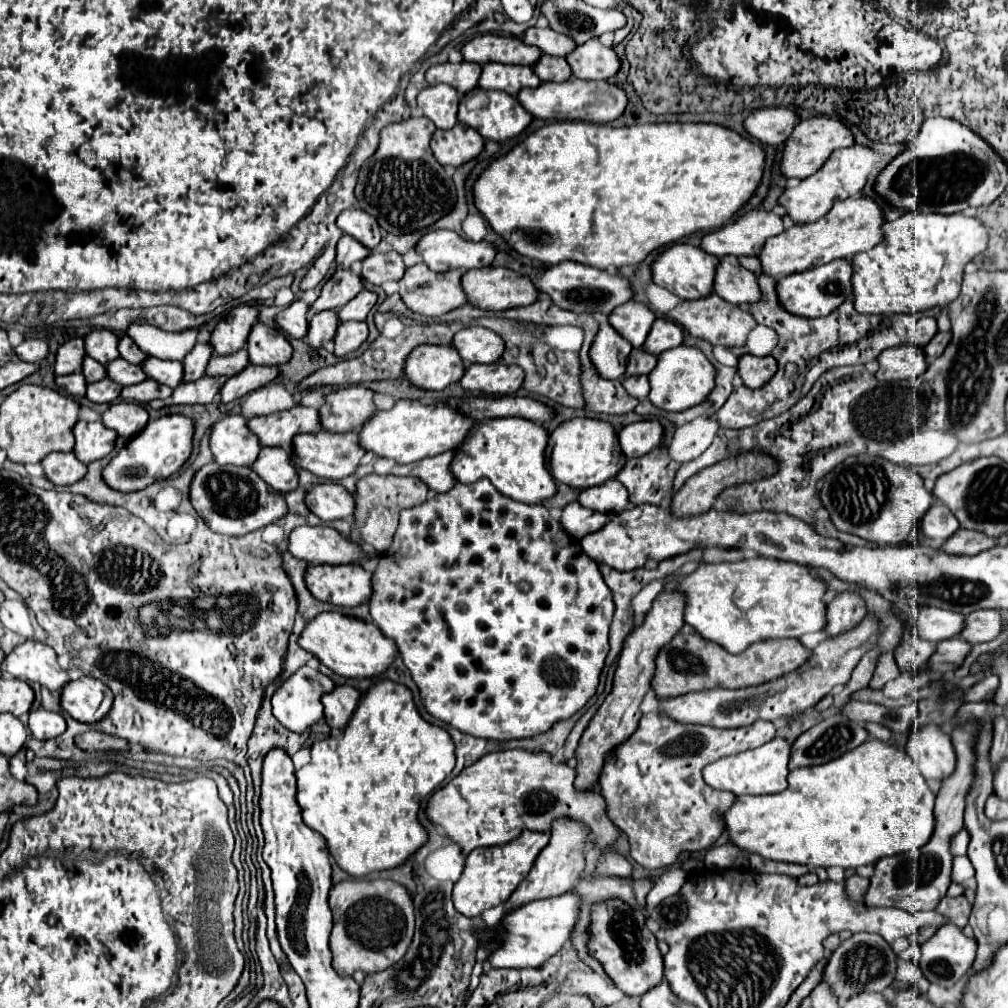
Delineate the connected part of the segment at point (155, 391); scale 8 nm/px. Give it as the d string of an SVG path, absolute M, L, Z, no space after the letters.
M148 378L140 384L134 384L134 386L126 386L122 390L122 400L130 400L130 402L138 402L138 404L148 404L150 400L156 400L156 398L168 398L172 394L172 388Z

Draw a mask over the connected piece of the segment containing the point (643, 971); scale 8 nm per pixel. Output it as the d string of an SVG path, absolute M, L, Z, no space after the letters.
M608 898L592 906L588 928L588 954L596 958L608 978L626 994L642 996L662 980L664 962L656 944L656 936L646 928L646 916L642 910L630 908L620 898Z

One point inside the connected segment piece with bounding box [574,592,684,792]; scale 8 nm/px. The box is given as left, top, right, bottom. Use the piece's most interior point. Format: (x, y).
(617, 719)

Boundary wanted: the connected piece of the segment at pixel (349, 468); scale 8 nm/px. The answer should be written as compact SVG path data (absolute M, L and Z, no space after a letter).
M320 430L316 434L298 434L292 440L292 448L294 448L294 456L296 456L292 460L298 468L304 468L304 470L308 470L320 478L328 478L328 480L340 480L340 478L350 476L358 468L362 456L364 456L364 450L358 444L358 434L354 434L354 432L334 434L334 432Z

